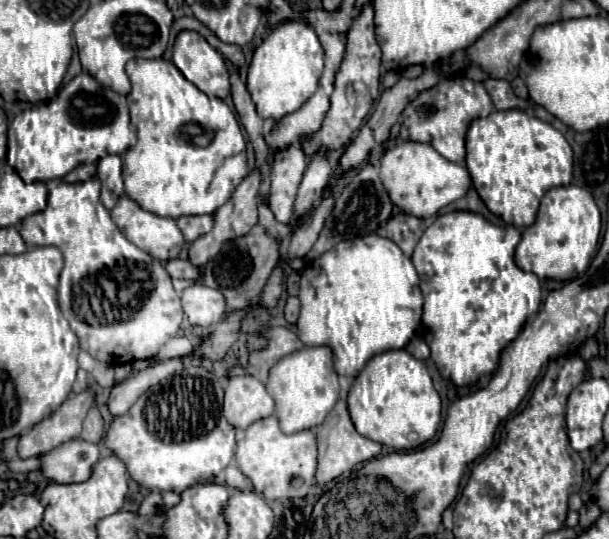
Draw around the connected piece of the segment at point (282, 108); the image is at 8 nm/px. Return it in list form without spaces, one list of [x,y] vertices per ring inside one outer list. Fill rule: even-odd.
[[[304,21],[278,25],[254,51],[248,69],[248,91],[262,119],[280,119],[300,109],[316,93],[324,71],[324,49],[314,29]]]

